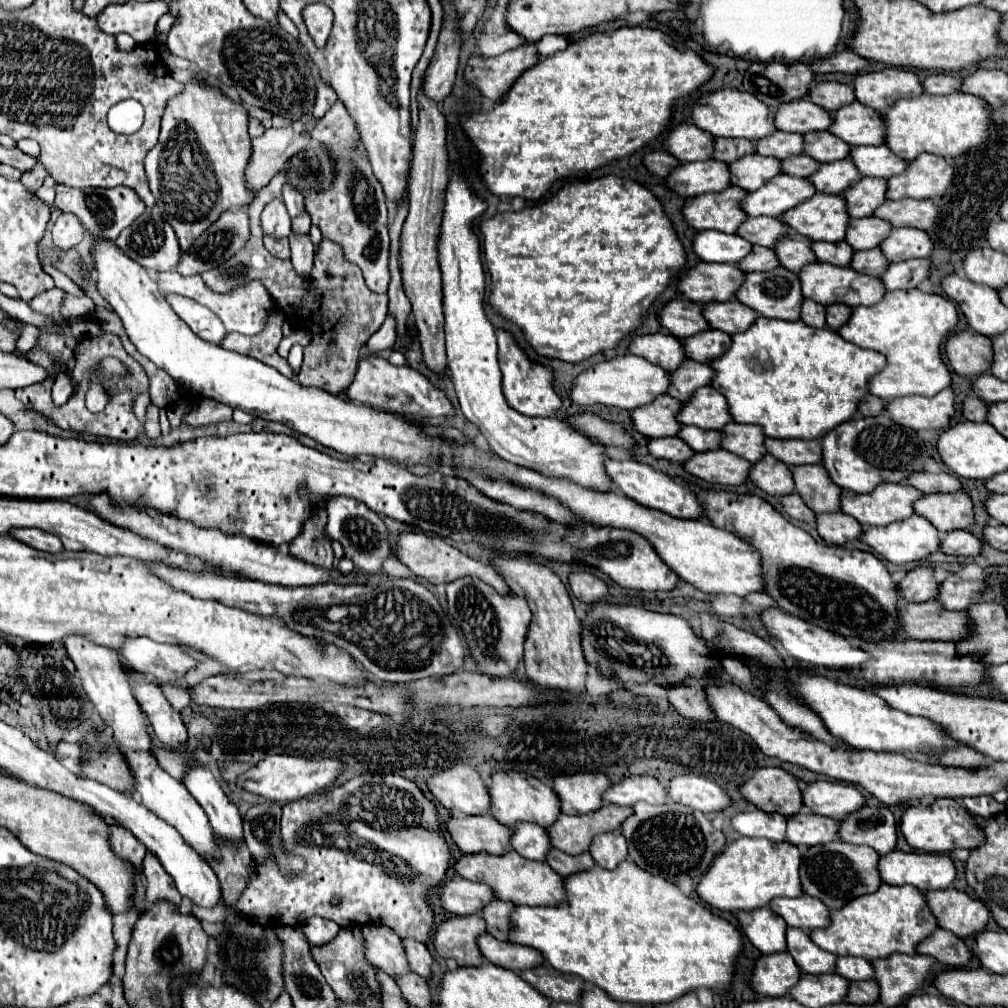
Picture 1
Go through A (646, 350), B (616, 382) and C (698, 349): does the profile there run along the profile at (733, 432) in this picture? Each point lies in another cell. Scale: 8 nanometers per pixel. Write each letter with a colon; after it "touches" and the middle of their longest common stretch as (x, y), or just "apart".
A: apart
B: apart
C: apart

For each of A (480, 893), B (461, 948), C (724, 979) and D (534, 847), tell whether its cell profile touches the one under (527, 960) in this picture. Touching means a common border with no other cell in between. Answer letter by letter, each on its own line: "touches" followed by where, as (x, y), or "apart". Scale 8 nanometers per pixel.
A: apart
B: touches (480, 949)
C: touches (530, 947)
D: apart

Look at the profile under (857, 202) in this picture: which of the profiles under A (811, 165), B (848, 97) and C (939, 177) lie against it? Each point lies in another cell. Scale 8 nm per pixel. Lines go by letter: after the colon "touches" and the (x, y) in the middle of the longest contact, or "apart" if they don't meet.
A: apart
B: apart
C: touches (887, 188)

